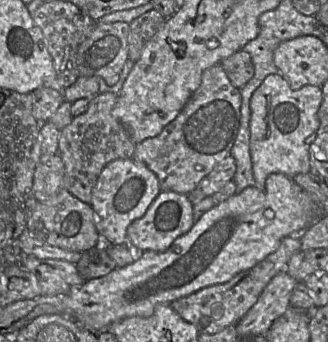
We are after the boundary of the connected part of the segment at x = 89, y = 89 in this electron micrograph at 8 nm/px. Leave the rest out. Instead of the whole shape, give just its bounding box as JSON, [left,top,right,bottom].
[63,58,135,103]

